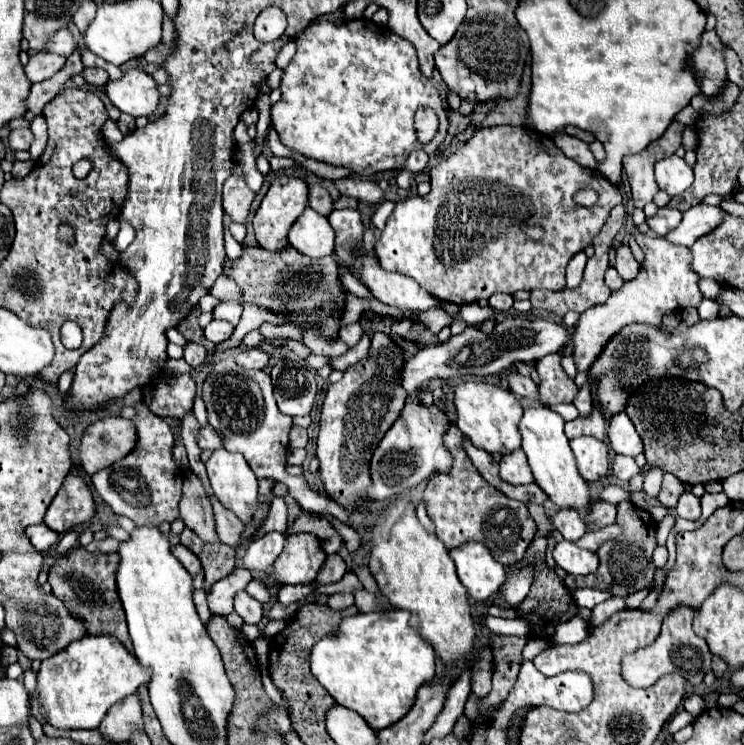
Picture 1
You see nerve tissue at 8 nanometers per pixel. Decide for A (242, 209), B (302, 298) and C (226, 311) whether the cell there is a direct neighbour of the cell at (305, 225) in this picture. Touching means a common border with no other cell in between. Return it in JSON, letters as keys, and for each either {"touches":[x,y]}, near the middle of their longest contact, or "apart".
{"A":"apart","B":{"touches":[307,255]},"C":"apart"}

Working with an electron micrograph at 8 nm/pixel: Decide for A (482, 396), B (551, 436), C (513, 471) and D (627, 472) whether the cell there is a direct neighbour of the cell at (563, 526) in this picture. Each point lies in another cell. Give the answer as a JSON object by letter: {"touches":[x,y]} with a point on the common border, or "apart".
{"A":"apart","B":{"touches":[576,511]},"C":"apart","D":"apart"}

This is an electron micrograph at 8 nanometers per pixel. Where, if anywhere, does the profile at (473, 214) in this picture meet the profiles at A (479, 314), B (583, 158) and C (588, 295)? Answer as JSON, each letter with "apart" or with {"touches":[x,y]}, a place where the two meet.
{"A":{"touches":[467,303]},"B":{"touches":[571,157]},"C":{"touches":[605,221]}}

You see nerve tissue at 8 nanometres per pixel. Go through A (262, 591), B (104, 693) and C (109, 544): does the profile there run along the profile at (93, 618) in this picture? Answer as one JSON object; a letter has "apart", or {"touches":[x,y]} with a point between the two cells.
{"A":"apart","B":{"touches":[113,638]},"C":{"touches":[99,551]}}

